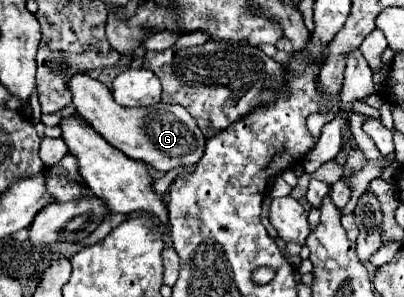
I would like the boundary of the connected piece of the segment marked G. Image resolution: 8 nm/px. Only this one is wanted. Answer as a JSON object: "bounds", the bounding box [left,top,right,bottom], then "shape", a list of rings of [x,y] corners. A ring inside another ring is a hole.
{"bounds":[69,72,205,172],"shape":[[[75,72],[69,78],[69,92],[77,114],[85,118],[111,146],[125,152],[129,158],[143,160],[159,172],[169,172],[177,166],[193,166],[203,156],[205,136],[201,134],[195,120],[179,104],[157,102],[149,108],[123,108],[117,106],[111,90],[95,80],[89,72]]]}

